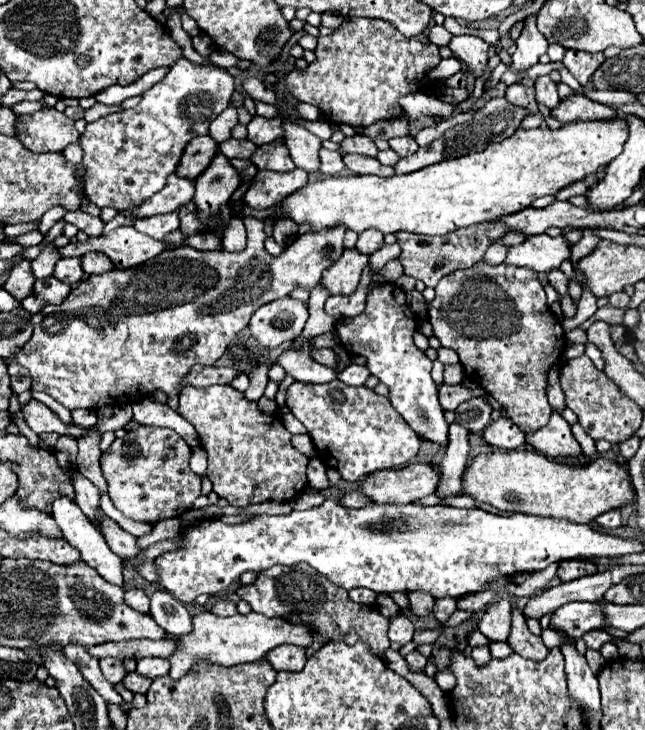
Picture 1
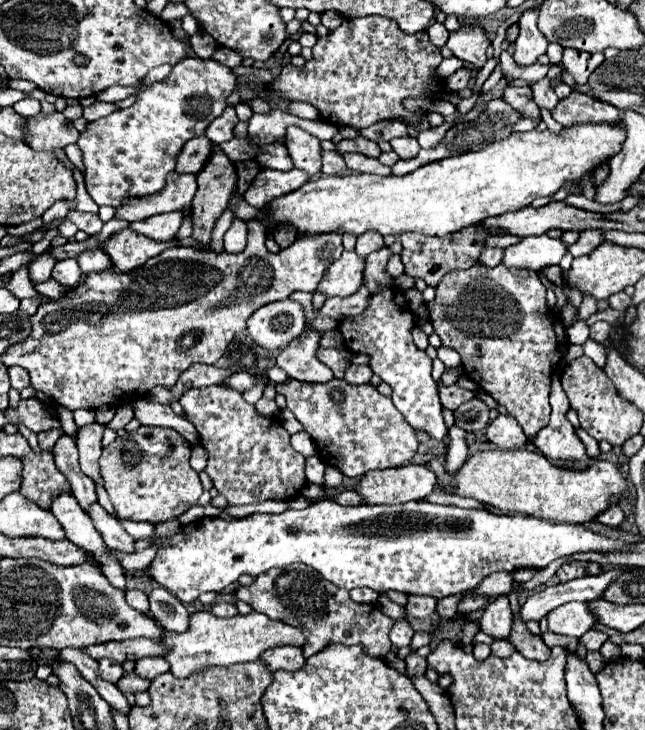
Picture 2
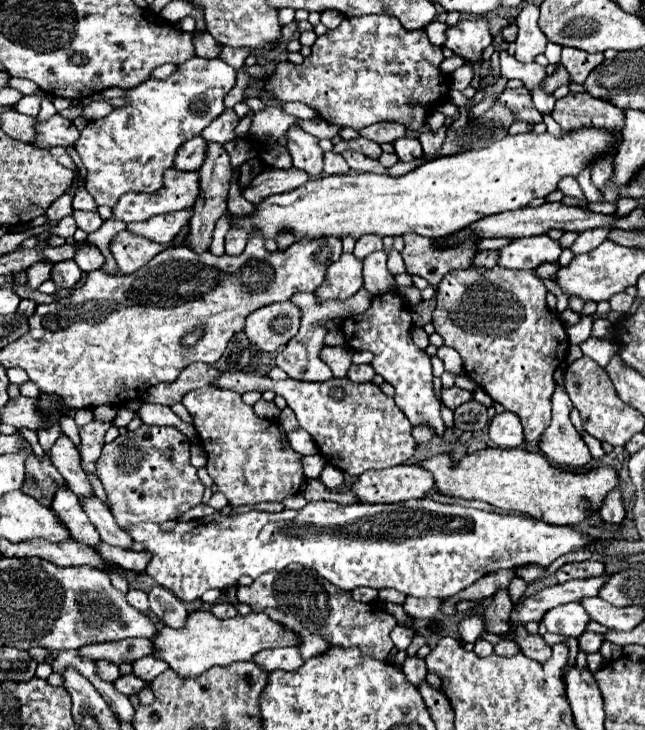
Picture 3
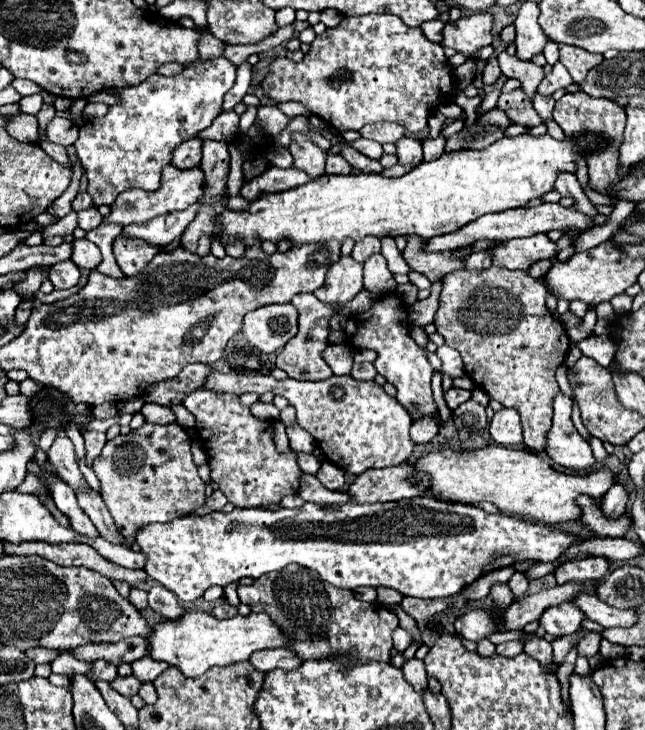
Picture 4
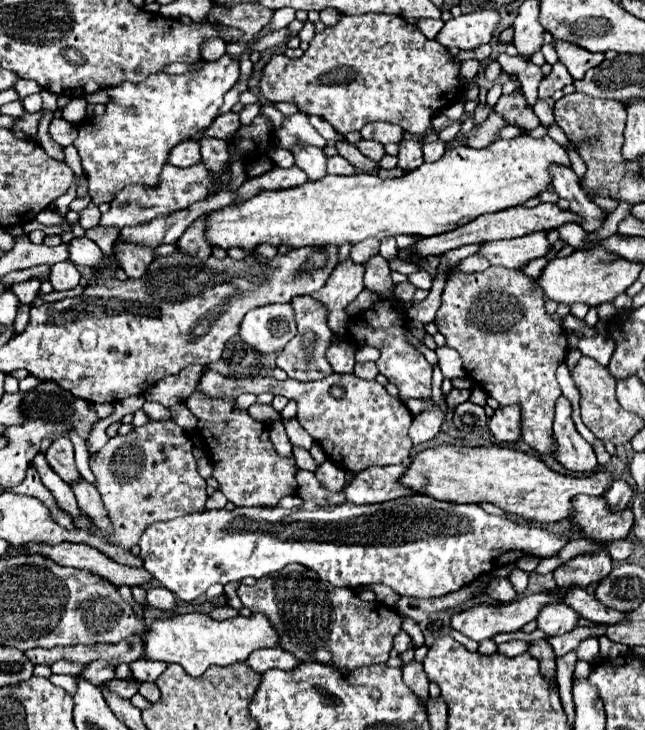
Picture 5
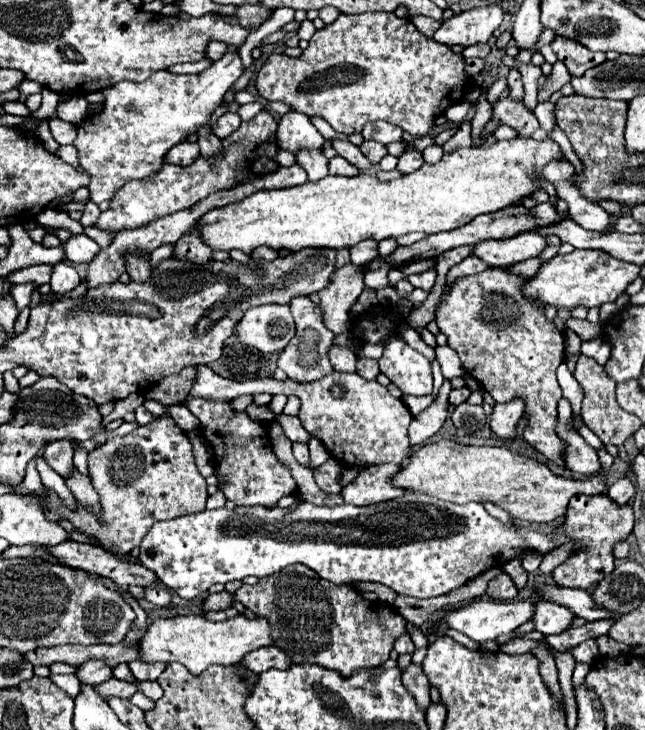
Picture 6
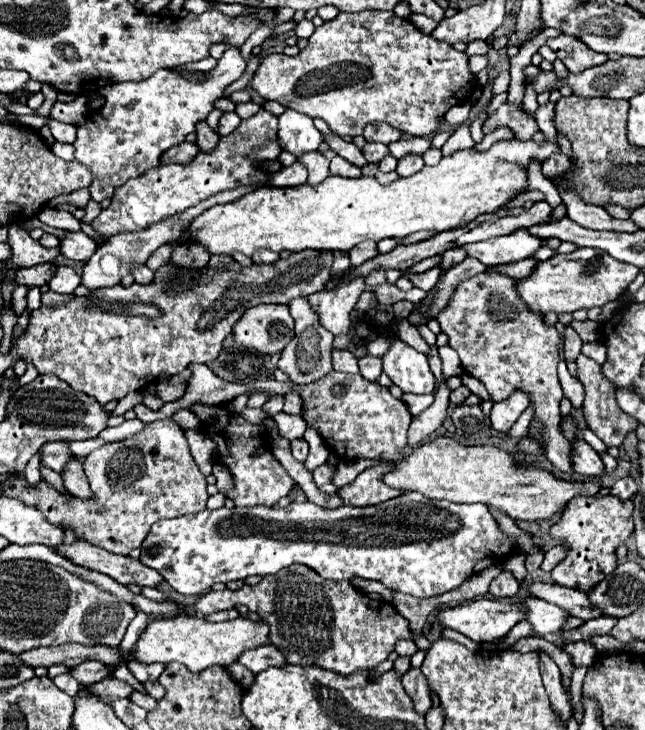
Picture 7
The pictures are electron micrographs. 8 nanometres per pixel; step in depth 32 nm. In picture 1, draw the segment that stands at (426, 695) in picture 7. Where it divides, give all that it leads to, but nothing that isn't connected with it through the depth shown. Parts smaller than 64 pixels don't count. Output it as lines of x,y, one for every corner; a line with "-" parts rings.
414,650
414,652
410,652
406,656
406,662
408,662
408,666
410,666
412,672
424,672
424,668
428,664
428,658
424,658
418,650

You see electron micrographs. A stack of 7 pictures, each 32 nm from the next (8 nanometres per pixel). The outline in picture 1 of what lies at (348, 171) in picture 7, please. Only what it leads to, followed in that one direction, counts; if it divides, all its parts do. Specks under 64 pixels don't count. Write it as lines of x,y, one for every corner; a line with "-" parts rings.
322,148
320,150
320,160
322,160
320,172
328,174
328,176
336,176
336,174
344,172
344,168
346,168
346,164
342,162
342,154
338,154
338,152
330,152
330,150

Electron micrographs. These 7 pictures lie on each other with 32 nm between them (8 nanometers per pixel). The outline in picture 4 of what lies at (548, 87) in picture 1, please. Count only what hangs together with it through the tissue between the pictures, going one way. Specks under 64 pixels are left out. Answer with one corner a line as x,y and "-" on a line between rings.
536,94
534,98
534,108
538,112
538,116
542,118
542,122
552,120
552,110
554,110
554,98
544,98
540,94

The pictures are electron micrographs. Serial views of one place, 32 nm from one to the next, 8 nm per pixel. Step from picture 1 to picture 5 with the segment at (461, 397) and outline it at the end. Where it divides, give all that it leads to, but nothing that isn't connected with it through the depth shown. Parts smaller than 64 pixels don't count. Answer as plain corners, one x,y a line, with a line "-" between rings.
452,388
450,394
446,396
446,404
448,404
450,408
456,408
458,404
466,402
468,396
470,396
470,390
456,390
456,388

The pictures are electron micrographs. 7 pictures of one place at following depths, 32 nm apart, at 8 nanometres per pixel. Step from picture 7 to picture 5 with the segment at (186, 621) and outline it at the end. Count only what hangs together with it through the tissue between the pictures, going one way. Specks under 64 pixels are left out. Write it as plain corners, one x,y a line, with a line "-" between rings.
192,612
174,616
168,620
154,620
150,630
144,634
144,658
180,664
190,676
200,676
208,666
230,666
244,662
250,652
258,648
270,648
278,644
278,636
266,616
254,614
250,618
234,616
230,620
216,622
208,614

